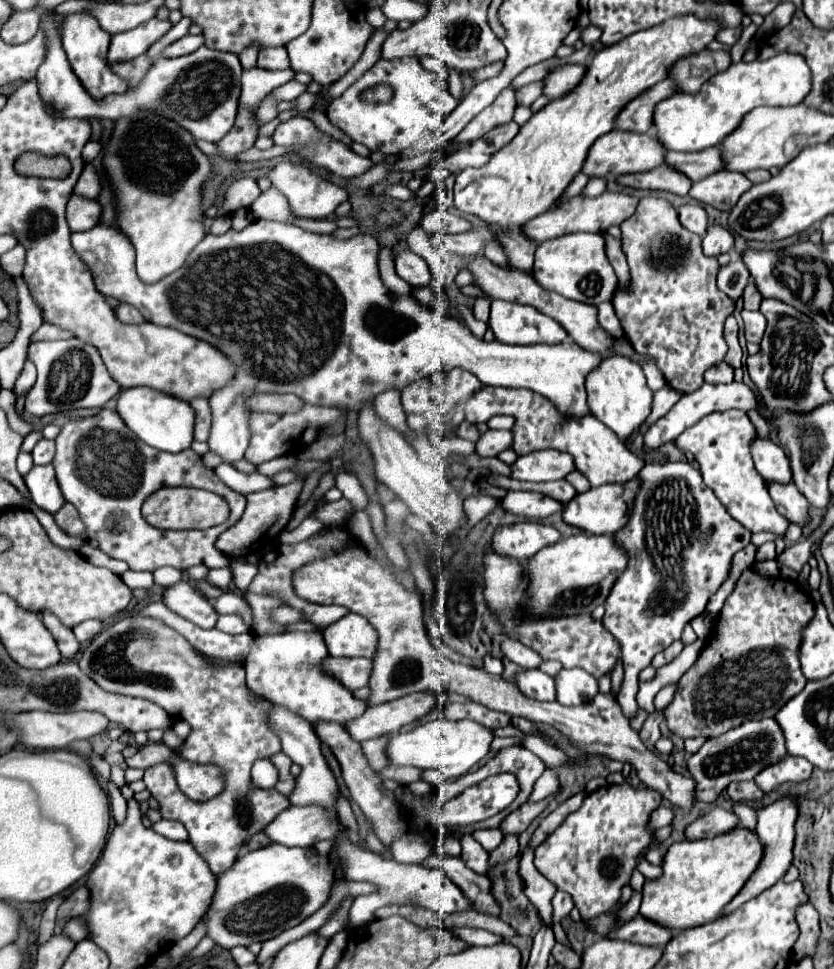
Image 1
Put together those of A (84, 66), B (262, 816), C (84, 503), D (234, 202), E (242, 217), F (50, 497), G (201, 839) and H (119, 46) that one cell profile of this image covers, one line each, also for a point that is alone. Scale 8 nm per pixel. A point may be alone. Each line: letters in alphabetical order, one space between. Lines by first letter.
A
B G
C
D
E
F
H

